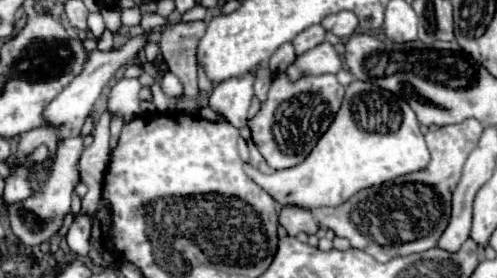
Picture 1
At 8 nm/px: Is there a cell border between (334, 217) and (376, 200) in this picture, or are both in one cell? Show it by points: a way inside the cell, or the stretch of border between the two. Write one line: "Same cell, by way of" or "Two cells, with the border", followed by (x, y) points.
Same cell, by way of (356, 207)

